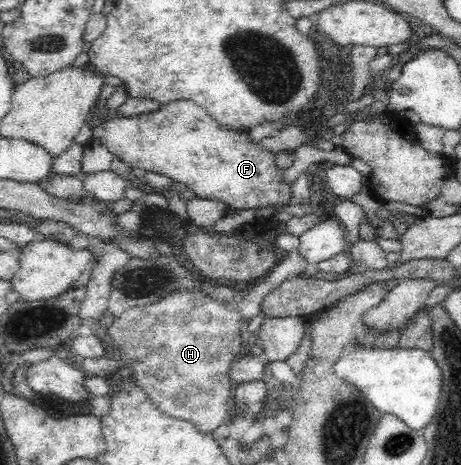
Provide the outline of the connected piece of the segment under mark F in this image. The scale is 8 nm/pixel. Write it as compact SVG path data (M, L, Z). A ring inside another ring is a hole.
M178 100L173 103L162 104L156 110L152 112L144 112L144 114L138 114L136 116L113 118L107 117L100 122L96 122L93 127L93 139L97 139L102 143L113 156L118 157L118 159L125 162L128 167L138 168L145 170L146 172L153 172L156 174L162 174L162 176L167 176L170 178L171 182L181 182L186 186L186 190L192 190L195 196L204 199L218 201L226 204L230 211L233 210L248 210L248 208L257 209L258 207L270 207L276 205L288 205L291 201L291 184L293 182L286 182L283 178L283 172L288 168L283 168L277 158L276 154L272 150L268 150L261 145L261 141L254 141L249 137L249 131L230 131L223 124L220 124L217 120L211 118L207 114L206 110L199 107L198 104L190 100Z

